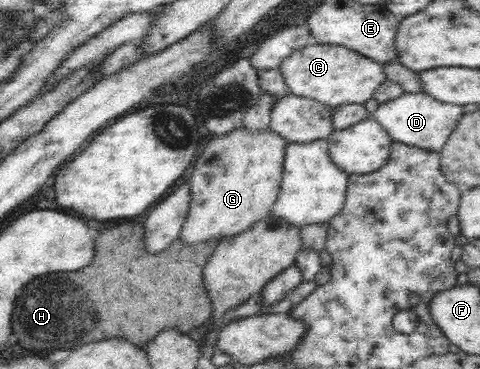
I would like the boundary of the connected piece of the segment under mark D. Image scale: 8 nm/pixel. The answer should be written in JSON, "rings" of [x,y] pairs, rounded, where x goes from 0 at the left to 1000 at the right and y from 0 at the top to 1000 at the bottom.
{"rings":[[[844,249],[827,268],[792,282],[775,320],[788,328],[817,382],[915,415],[963,312],[967,301],[958,285],[921,279],[881,252]]]}

